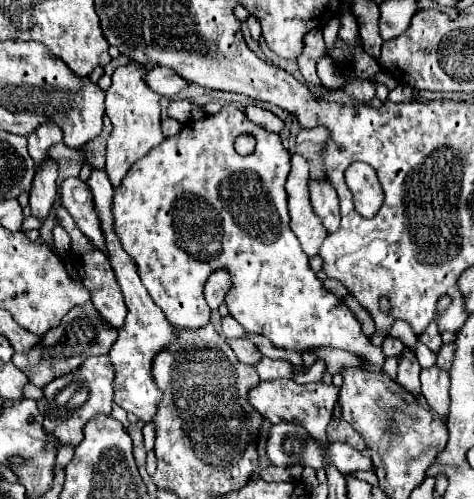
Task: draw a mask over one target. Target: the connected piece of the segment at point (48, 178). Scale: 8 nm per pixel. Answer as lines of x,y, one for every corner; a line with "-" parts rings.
45,159
33,179
33,187
31,187
31,213
35,217
45,219
57,199
57,161
55,159

